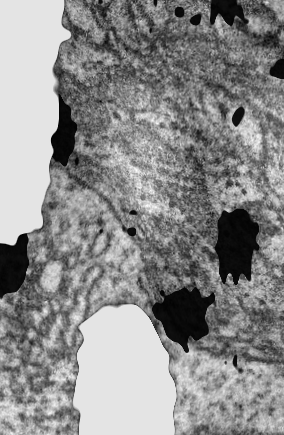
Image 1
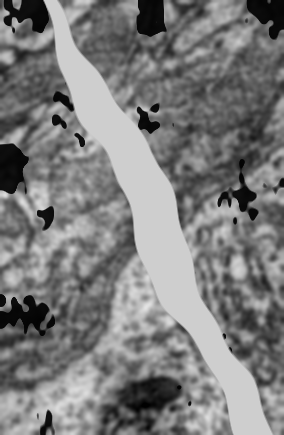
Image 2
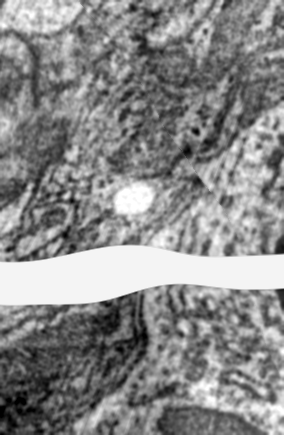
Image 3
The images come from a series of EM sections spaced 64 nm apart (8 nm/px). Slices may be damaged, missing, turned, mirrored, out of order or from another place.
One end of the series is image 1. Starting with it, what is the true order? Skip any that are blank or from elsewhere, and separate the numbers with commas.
1, 2, 3

